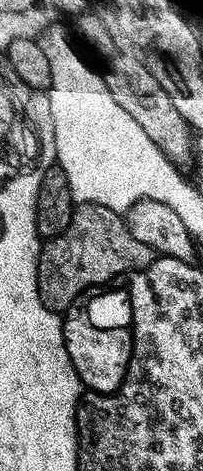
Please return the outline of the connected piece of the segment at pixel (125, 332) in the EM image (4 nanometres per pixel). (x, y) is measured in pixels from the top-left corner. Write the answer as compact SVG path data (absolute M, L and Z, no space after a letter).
M87 291L83 293L80 298L81 303L71 305L69 309L65 310L62 317L62 338L68 351L68 359L72 359L72 367L76 371L76 375L90 393L114 393L122 386L134 346L134 335L129 324L105 325L98 318L97 311L86 306L92 304L93 301L98 305L117 303L116 294L102 293L106 292Z

